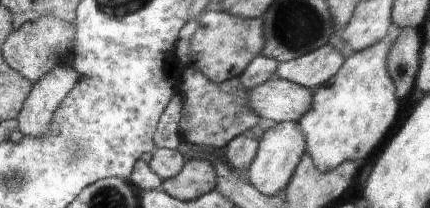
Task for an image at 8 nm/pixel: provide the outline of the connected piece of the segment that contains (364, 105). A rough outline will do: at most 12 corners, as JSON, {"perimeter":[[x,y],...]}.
{"perimeter":[[393,43],[349,51],[300,118],[317,170],[365,158],[399,108]]}

